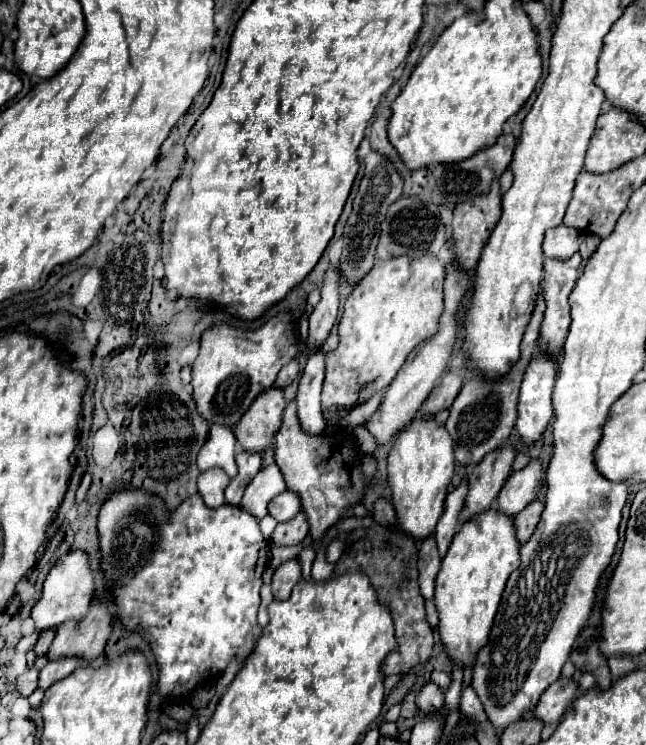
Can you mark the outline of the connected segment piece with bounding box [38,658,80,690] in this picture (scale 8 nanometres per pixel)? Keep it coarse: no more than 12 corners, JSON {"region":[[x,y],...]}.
{"region":[[76,658],[48,662],[40,670],[38,688],[70,676],[78,668]]}

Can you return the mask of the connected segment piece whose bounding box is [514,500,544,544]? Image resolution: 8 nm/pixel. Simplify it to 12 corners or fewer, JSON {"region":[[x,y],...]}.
{"region":[[530,502],[514,518],[520,544],[534,534],[544,504]]}

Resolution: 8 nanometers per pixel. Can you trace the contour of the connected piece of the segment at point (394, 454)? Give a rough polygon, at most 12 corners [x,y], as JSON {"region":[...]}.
{"region":[[414,418],[388,456],[398,526],[424,540],[444,512],[454,444]]}

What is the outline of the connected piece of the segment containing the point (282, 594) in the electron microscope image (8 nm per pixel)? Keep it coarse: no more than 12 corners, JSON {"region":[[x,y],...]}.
{"region":[[296,560],[280,564],[272,578],[274,600],[288,600],[300,580]]}

